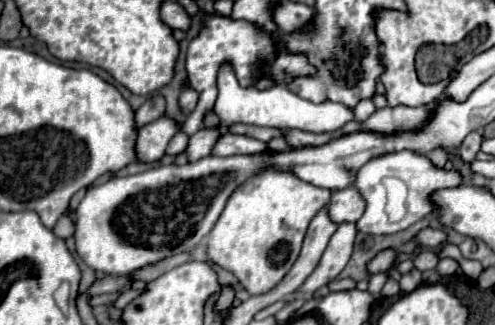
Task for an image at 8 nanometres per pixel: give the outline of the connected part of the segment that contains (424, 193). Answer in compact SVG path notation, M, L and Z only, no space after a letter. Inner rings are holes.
M408 149L374 157L356 171L356 177L352 181L352 187L356 187L362 199L366 201L364 215L356 221L356 227L358 231L370 233L370 235L390 235L390 233L404 231L412 223L420 221L422 217L430 215L430 211L434 211L432 203L428 201L428 195L432 191L444 189L444 187L456 187L456 185L460 185L460 175L454 169L450 171L438 169L424 155L410 153ZM388 179L396 179L404 183L406 187L404 197L396 197L396 189L386 189L384 183L388 183Z

